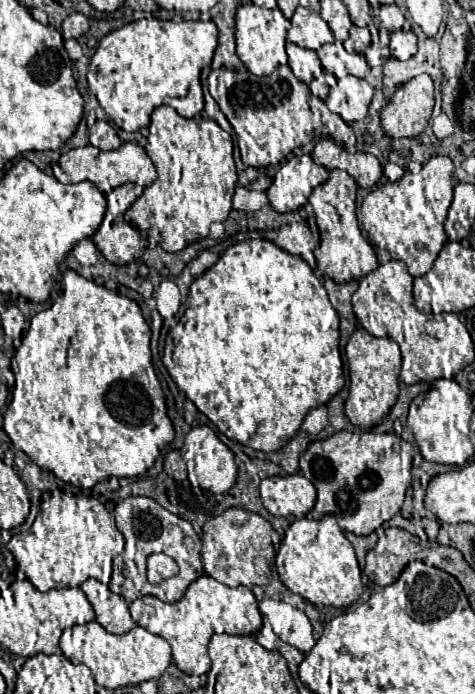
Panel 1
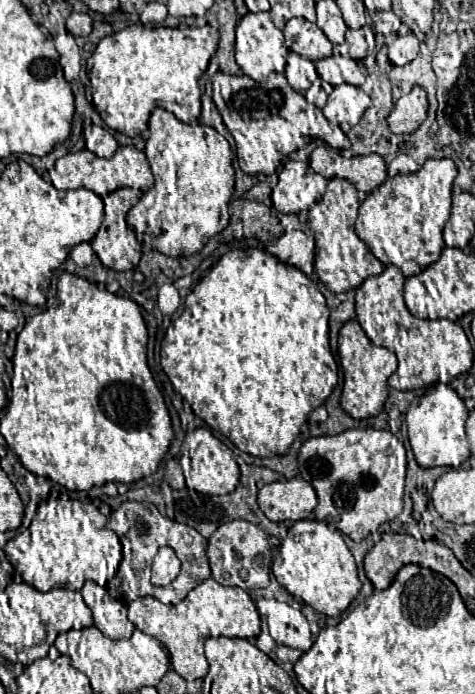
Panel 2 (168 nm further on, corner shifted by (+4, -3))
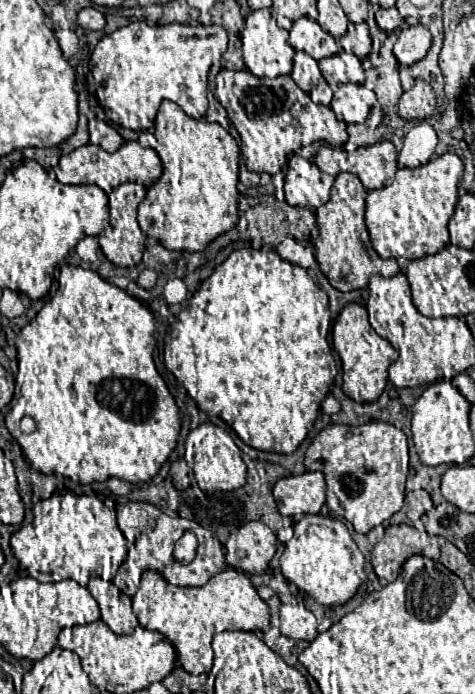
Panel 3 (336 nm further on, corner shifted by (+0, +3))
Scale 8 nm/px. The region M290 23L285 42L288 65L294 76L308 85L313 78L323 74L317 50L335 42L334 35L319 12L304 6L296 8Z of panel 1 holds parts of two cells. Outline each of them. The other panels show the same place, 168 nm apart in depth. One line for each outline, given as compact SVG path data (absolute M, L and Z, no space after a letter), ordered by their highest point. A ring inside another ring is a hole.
M299 6L290 19L287 41L301 48L317 51L324 44L335 42L332 30L328 27L319 12Z
M290 41L285 42L285 50L289 68L301 82L308 85L313 78L323 74L323 67L317 56L317 51L301 48L301 46Z

